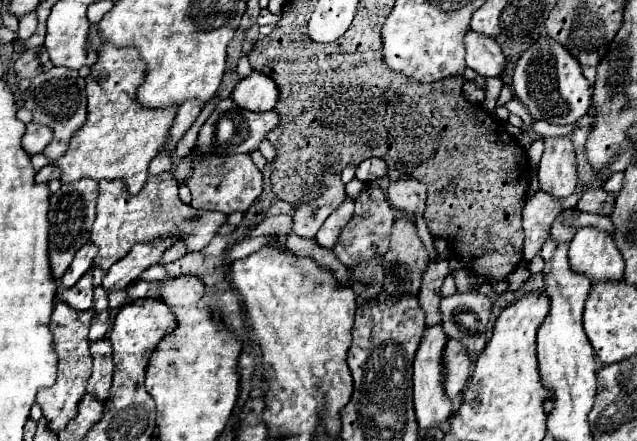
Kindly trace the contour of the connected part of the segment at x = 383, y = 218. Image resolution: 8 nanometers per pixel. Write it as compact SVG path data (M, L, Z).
M368 183L366 189L362 191L362 195L356 199L356 211L354 217L350 219L350 223L344 227L340 241L336 243L336 247L332 249L334 255L346 265L352 267L360 261L368 261L376 255L384 255L388 251L388 241L390 241L390 229L394 223L394 209L388 203L386 195L382 193L382 189L376 183Z

